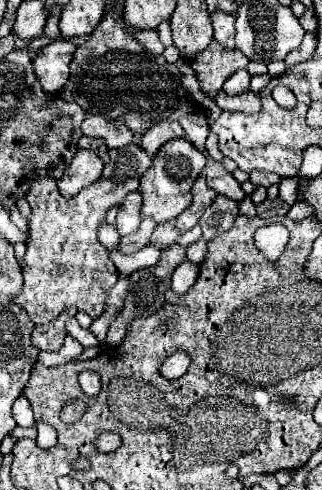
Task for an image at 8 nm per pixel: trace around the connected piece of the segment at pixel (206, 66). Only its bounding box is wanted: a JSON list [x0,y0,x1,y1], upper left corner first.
[191,40,249,98]

